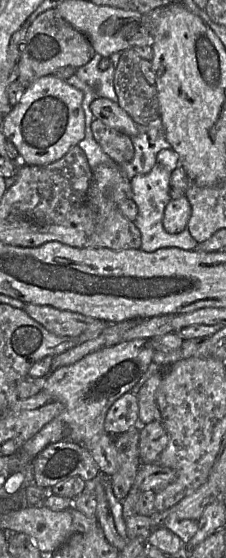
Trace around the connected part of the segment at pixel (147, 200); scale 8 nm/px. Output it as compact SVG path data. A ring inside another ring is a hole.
M158 163L147 174L134 176L131 182L130 198L138 207L138 214L134 223L141 233L141 247L145 252L154 252L160 248L176 247L184 250L194 250L198 245L186 228L178 234L170 234L163 227L164 210L170 197L170 176L171 173Z

